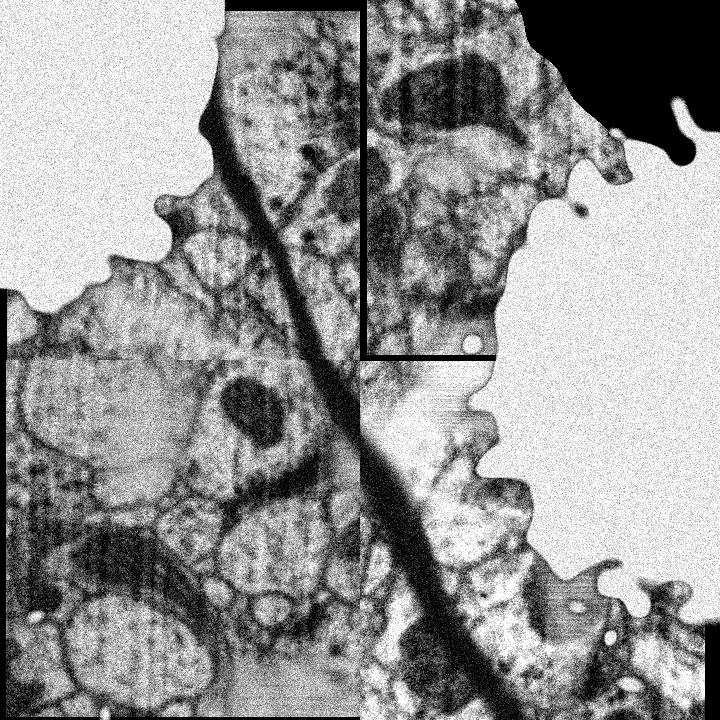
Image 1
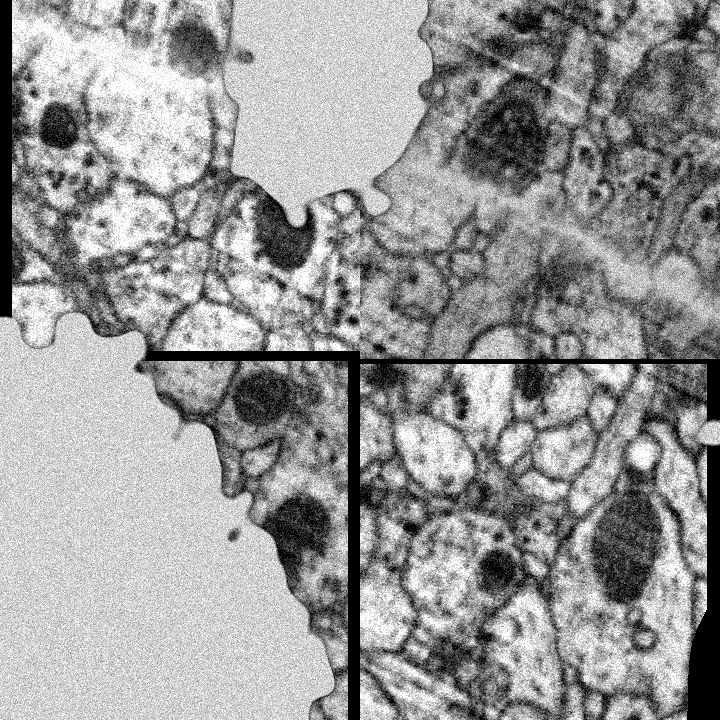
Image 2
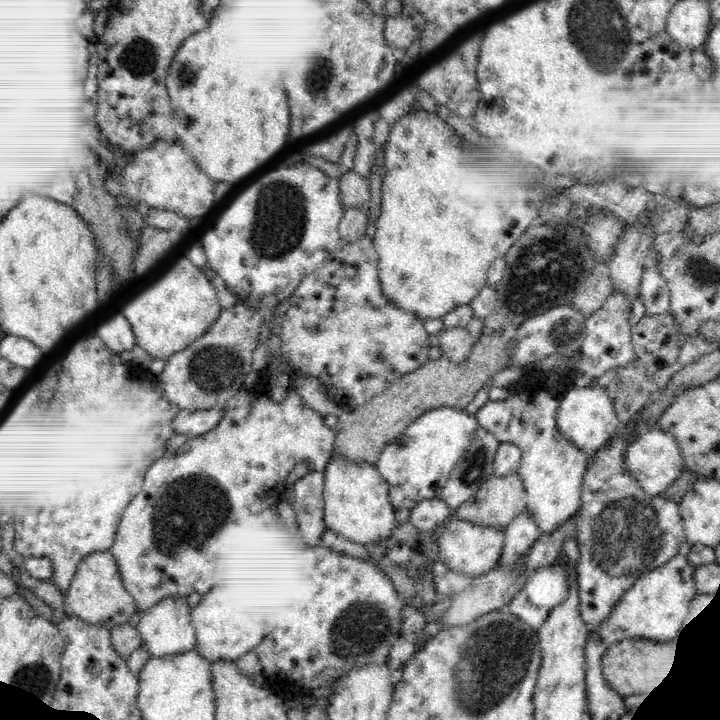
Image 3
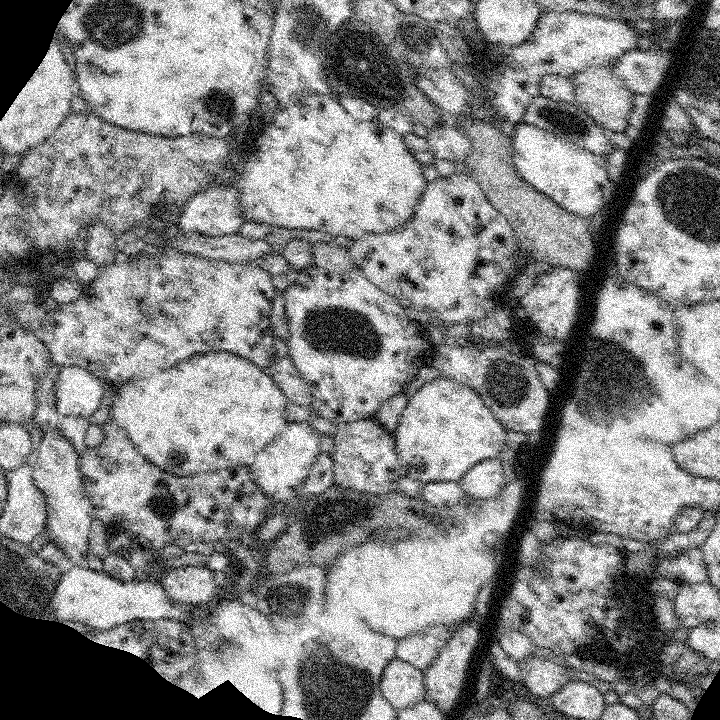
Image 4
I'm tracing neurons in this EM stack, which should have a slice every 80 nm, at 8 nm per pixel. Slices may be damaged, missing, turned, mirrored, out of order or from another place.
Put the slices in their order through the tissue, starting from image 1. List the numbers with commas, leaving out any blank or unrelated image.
1, 4, 3, 2

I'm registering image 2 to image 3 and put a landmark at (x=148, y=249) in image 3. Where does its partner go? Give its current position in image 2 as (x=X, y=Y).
(x=136, y=288)

